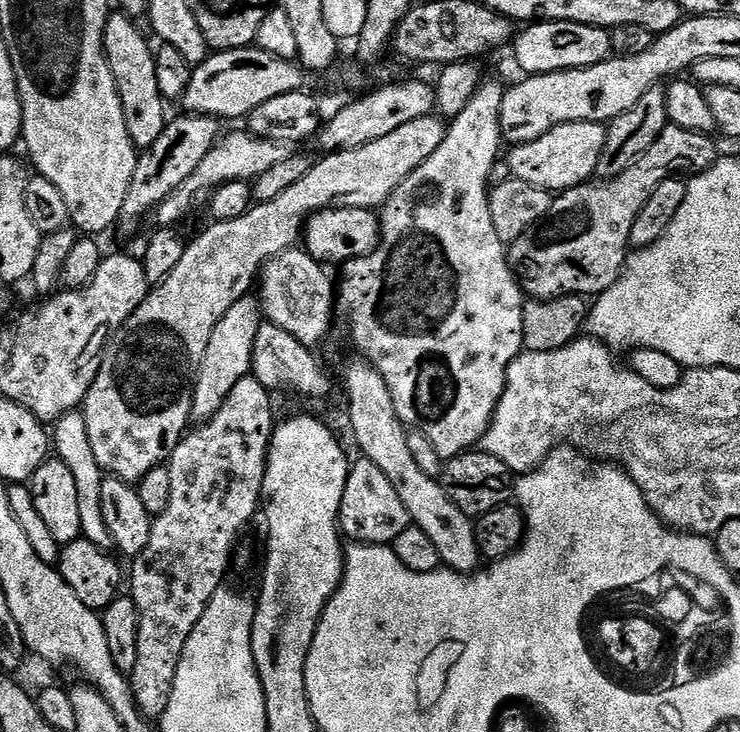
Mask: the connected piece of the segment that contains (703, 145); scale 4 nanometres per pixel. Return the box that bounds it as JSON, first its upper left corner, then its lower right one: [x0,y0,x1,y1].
[507,126,718,300]

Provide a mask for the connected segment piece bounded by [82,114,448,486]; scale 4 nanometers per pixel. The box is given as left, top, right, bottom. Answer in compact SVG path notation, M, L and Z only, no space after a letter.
M433 114L423 116L422 118L414 118L414 122L406 122L406 126L398 126L398 130L386 134L386 138L378 138L378 142L370 142L361 148L345 148L343 150L329 151L325 155L328 156L325 160L323 158L317 159L316 165L307 174L294 183L294 186L289 186L286 190L283 190L282 194L272 201L253 203L248 212L242 214L242 218L230 218L229 220L218 220L209 223L209 228L201 236L191 237L188 240L186 254L182 254L182 259L179 260L178 266L174 266L174 271L162 283L155 285L149 291L147 298L142 302L142 306L138 306L138 310L134 310L134 314L130 314L130 318L126 318L126 322L121 328L113 332L112 339L108 341L105 347L104 355L100 357L100 369L82 405L82 411L86 418L86 434L90 434L90 450L94 450L94 458L98 462L100 469L109 477L124 480L126 483L135 486L140 483L142 478L146 478L146 474L150 474L150 470L167 465L173 450L178 446L178 442L189 431L190 421L192 420L192 399L194 398L196 375L202 362L202 354L206 354L206 345L210 343L210 334L214 334L214 326L218 326L222 314L226 314L226 310L230 310L230 306L234 306L234 302L238 302L253 291L264 265L269 260L272 260L278 254L288 251L290 248L297 247L298 241L301 239L307 225L308 217L313 212L321 212L327 208L379 209L390 198L390 194L394 194L394 190L398 190L398 186L402 186L402 182L406 177L414 174L414 170L418 170L418 166L422 166L422 162L426 162L426 158L430 158L430 154L434 154L438 150L438 146L442 146L442 142L447 134L448 124L445 117Z

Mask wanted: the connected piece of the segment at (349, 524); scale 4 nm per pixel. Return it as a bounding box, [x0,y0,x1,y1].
[340,458,412,546]

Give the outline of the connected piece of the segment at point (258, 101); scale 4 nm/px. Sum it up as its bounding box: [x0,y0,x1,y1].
[182,46,306,122]

